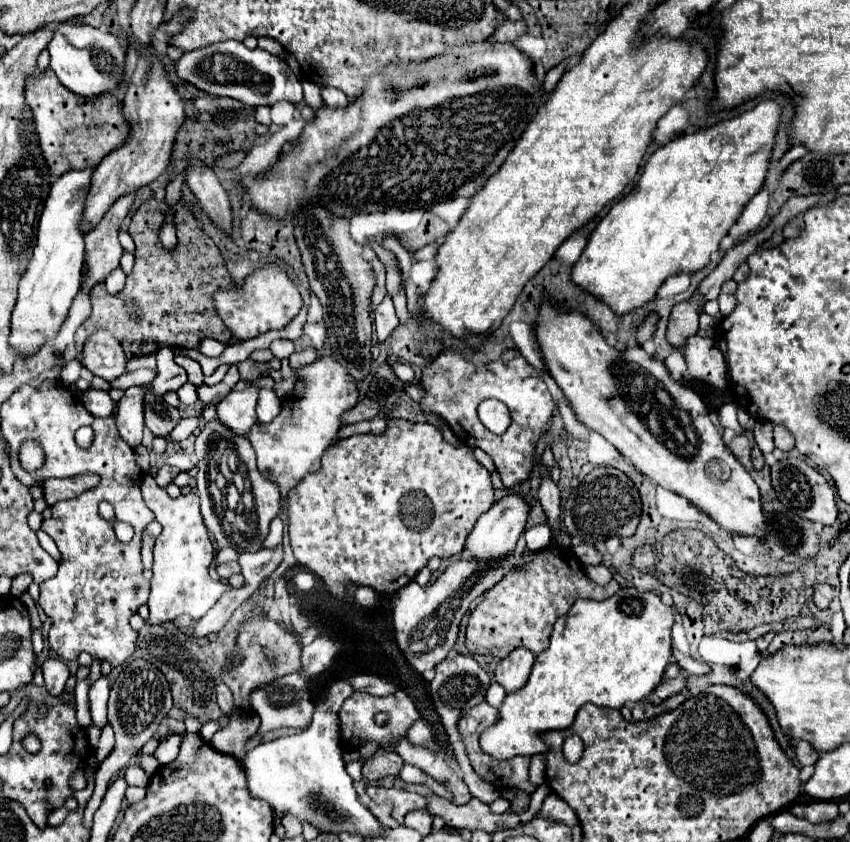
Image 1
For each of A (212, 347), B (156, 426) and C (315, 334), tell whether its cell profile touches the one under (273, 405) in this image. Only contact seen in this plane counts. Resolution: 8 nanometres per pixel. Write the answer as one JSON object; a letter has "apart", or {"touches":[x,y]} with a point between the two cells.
{"A":"apart","B":"apart","C":"apart"}

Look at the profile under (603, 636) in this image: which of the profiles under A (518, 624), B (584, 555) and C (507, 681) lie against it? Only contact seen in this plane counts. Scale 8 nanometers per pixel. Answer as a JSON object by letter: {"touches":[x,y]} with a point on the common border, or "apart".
{"A":{"touches":[567,612]},"B":"apart","C":{"touches":[527,677]}}

